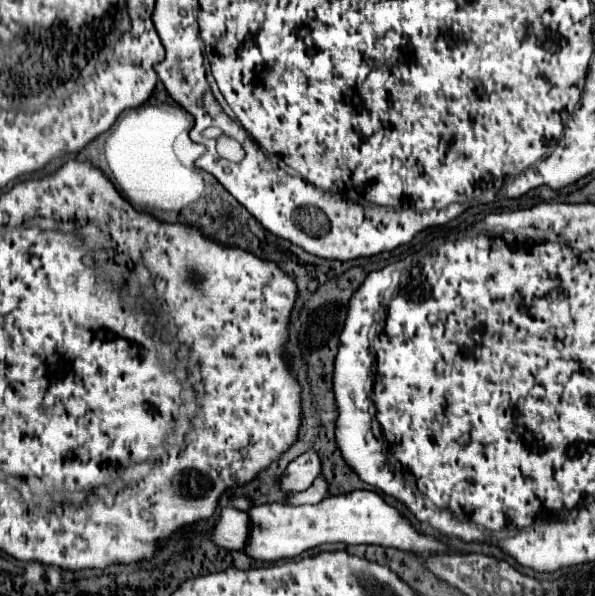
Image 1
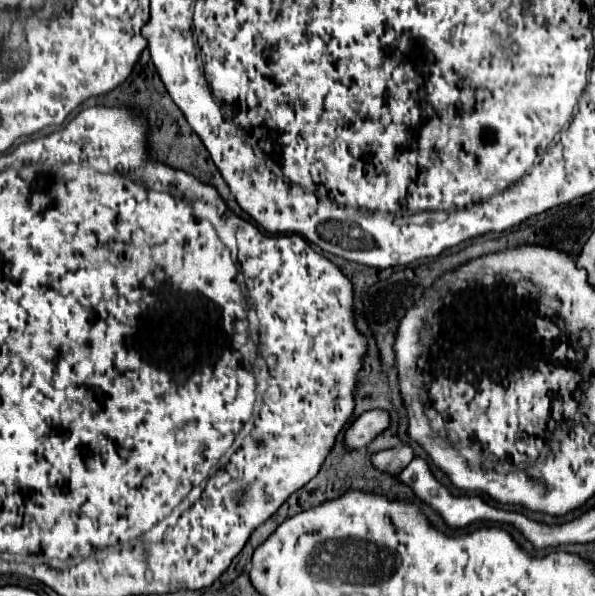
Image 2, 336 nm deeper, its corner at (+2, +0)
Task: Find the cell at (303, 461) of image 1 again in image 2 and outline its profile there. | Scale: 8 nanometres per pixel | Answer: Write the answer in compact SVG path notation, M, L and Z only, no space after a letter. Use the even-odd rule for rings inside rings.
M368 410L364 412L346 432L346 446L348 448L364 448L370 444L378 434L382 434L390 426L390 412L388 410Z

